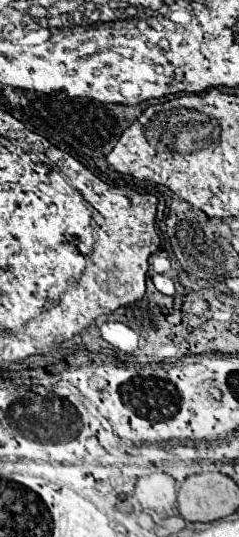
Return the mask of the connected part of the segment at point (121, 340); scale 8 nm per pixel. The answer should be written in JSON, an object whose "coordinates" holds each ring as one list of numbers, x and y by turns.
{"coordinates":[[105,322,103,326,99,326,99,332,103,340,107,340,111,346,119,348,125,354,131,354,137,348,139,336,121,322]]}

